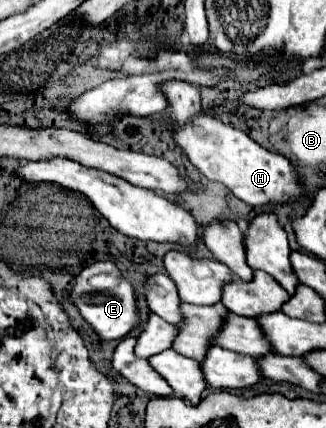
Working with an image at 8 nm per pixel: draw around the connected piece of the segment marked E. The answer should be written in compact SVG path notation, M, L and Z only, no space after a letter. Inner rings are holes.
M95 261L77 273L69 299L101 339L123 339L139 323L133 287L121 277L117 265L111 261Z

